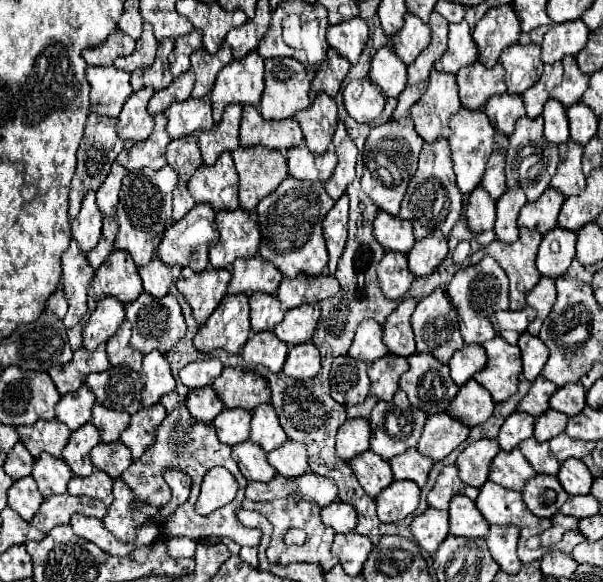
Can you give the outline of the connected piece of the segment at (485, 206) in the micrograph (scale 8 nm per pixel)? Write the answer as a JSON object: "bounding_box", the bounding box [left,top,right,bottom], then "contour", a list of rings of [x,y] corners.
{"bounding_box":[466,187,496,233],"contour":[[[476,187],[468,197],[466,221],[472,233],[484,233],[494,227],[496,203],[490,199],[490,195],[482,187]]]}

